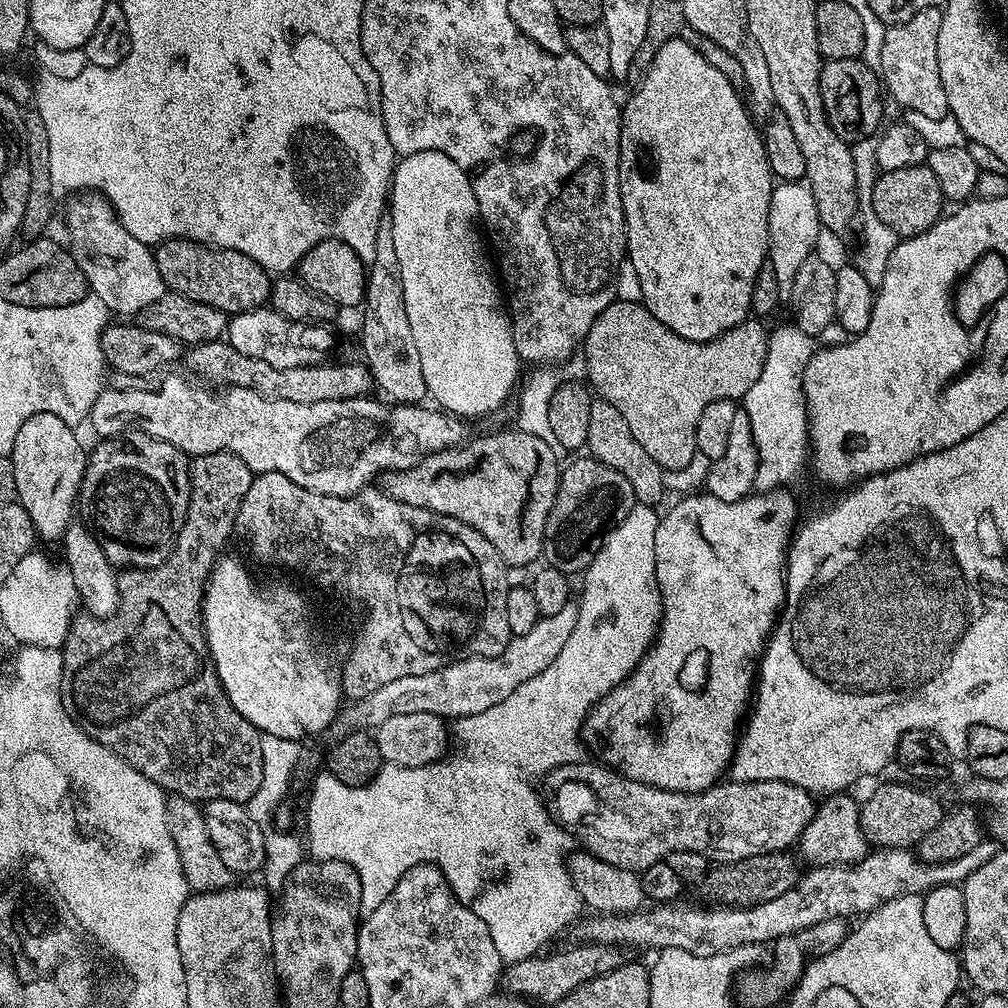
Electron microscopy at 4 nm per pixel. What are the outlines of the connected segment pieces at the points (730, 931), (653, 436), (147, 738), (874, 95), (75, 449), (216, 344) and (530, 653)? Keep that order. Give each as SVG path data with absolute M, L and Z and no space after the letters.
M984 838L981 839L978 846L974 846L974 850L962 854L962 858L950 862L927 864L925 860L921 860L916 855L915 851L907 848L872 850L869 851L868 855L861 858L858 864L821 864L809 867L801 875L799 882L790 890L786 890L786 894L780 895L779 898L770 898L770 902L762 902L758 906L750 906L749 908L704 906L708 908L695 908L692 904L684 904L685 902L673 902L657 904L647 910L629 912L626 916L592 914L589 915L589 920L581 919L579 921L579 924L581 923L579 939L589 944L615 944L624 950L629 950L628 948L656 948L655 950L673 948L674 950L686 950L686 954L694 954L695 956L713 956L714 954L729 952L738 946L750 946L751 944L765 946L764 944L770 943L771 940L780 942L785 938L795 937L802 930L812 928L818 922L849 918L848 916L863 918L878 906L882 906L894 898L902 898L906 894L919 896L938 886L963 885L964 880L970 878L970 874L974 874L974 870L978 870L978 866L990 862L990 858L994 858L997 851L997 841Z
M615 299L610 306L606 306L606 310L602 310L602 314L598 314L582 341L587 383L599 399L610 402L610 406L614 406L614 410L626 418L630 434L638 438L642 450L646 450L646 454L650 454L660 468L684 468L698 456L696 431L702 410L706 410L710 402L739 401L750 390L750 386L758 382L758 374L762 374L762 366L766 362L770 335L769 329L764 329L759 323L763 324L759 319L749 318L726 330L718 338L690 342L674 334L674 330L662 326L662 322L658 322L658 318L654 318L654 314L650 314L643 303Z
M215 452L205 456L195 457L191 461L190 471L192 474L192 500L188 503L188 513L182 522L176 542L172 546L172 553L157 568L128 568L117 575L118 590L120 591L120 605L113 616L101 618L80 614L75 617L68 631L68 637L63 646L64 669L62 670L62 686L60 687L62 706L66 706L66 714L74 718L79 726L91 740L97 740L102 746L114 750L134 770L146 774L156 784L164 789L165 793L172 796L185 796L193 802L207 802L209 800L233 800L242 805L247 805L248 799L262 786L262 742L261 733L226 698L224 688L220 685L220 679L216 668L212 664L212 657L208 655L208 643L204 637L204 587L212 573L212 567L216 565L218 557L225 551L224 543L233 539L236 530L236 515L242 506L242 498L246 498L246 490L250 490L250 482L254 473L238 458L229 452Z
M860 58L824 60L820 65L820 89L822 106L834 134L849 142L859 142L877 135L881 127L880 119L884 116L885 97L882 95L882 81L873 65L864 63Z
M43 412L26 418L26 422L22 422L14 438L14 446L10 455L14 466L14 482L18 482L16 500L24 507L26 514L30 514L30 522L36 527L36 535L41 541L59 541L64 531L68 529L68 525L74 520L74 509L78 504L80 483L84 477L86 463L86 448L84 452L75 431L77 432L77 429L62 418L58 418L58 414Z
M223 339L207 341L204 344L191 345L188 364L197 372L204 382L221 380L221 385L234 388L249 388L263 396L286 402L322 402L323 400L347 400L349 396L367 393L373 387L371 373L363 363L357 364L303 364L293 368L275 368L270 362L262 362L258 358L246 358L246 354L238 354Z
M570 602L558 610L558 614L553 616L541 616L539 622L530 630L530 634L525 636L513 636L512 641L506 646L506 650L500 656L469 656L466 660L453 660L444 668L434 670L430 674L414 674L406 678L398 678L394 682L386 682L382 690L374 690L374 694L365 696L364 699L355 701L351 706L345 707L342 712L342 720L352 724L348 726L359 726L364 730L374 730L386 718L394 718L394 714L434 714L445 718L459 718L462 716L473 716L482 714L490 710L490 706L498 706L502 698L510 698L522 682L530 682L534 674L542 674L558 654L562 654L562 646L566 646L566 641L570 639L570 634L574 634L574 622L578 620L579 603Z

